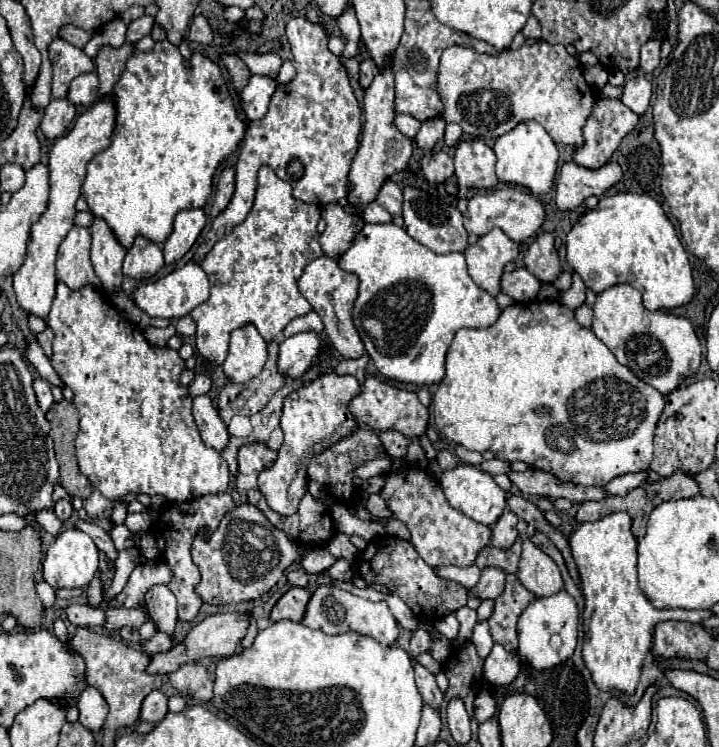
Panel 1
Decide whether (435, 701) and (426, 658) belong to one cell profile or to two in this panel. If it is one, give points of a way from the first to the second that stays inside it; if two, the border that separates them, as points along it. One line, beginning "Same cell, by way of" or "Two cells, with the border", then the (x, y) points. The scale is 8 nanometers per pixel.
Two cells, with the border (415, 662), (419, 662), (420, 664), (422, 664), (422, 666), (425, 666), (430, 672), (432, 672), (432, 674), (435, 674), (436, 676)

